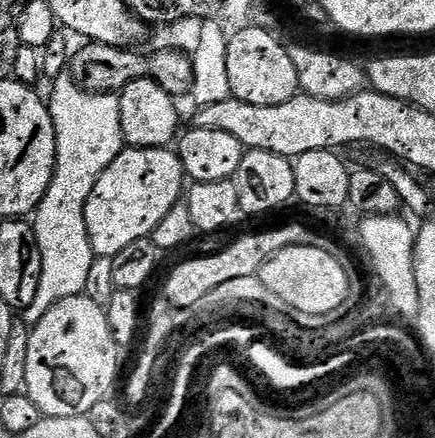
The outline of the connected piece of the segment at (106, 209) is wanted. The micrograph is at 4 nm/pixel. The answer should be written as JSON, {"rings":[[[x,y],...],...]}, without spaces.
{"rings":[[[124,147],[113,162],[97,178],[97,186],[93,186],[93,194],[89,194],[89,202],[85,202],[85,230],[89,234],[89,242],[94,250],[96,257],[113,257],[121,254],[125,246],[132,242],[145,240],[150,237],[153,230],[157,230],[157,222],[173,210],[173,206],[180,203],[181,197],[185,192],[185,173],[183,164],[179,161],[178,151],[166,148],[133,148]]]}

